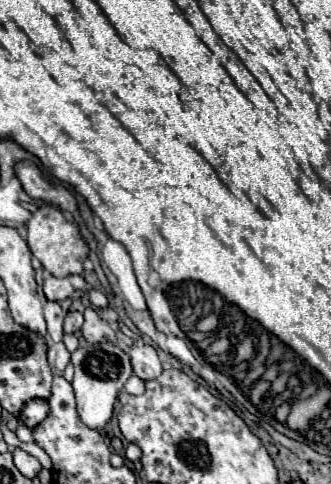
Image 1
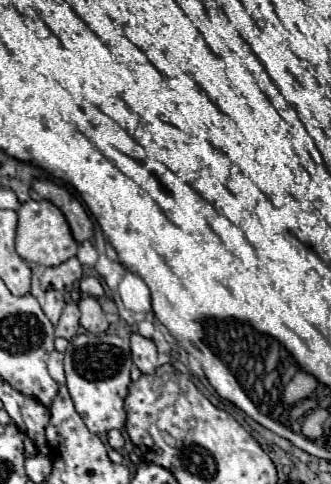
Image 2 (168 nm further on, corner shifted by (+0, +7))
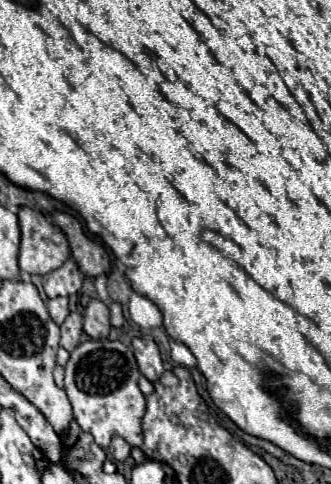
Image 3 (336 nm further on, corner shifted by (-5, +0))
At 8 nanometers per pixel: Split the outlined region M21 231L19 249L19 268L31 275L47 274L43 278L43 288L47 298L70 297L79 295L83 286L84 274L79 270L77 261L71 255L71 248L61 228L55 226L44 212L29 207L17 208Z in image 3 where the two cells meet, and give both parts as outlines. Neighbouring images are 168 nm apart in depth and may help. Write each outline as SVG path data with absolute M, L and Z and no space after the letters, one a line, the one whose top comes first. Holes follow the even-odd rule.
M29 207L17 208L16 212L21 231L18 256L20 270L31 275L45 275L61 268L66 260L72 258L67 237L63 234L61 228L53 224L46 213Z
M69 258L63 263L61 268L49 272L43 278L43 288L47 298L70 297L79 295L83 286L84 274L79 270L79 265L75 259Z

